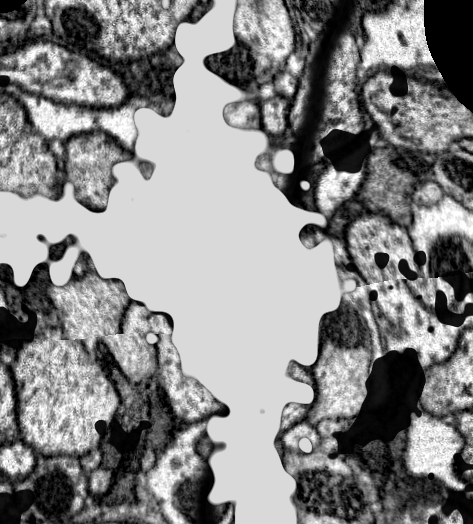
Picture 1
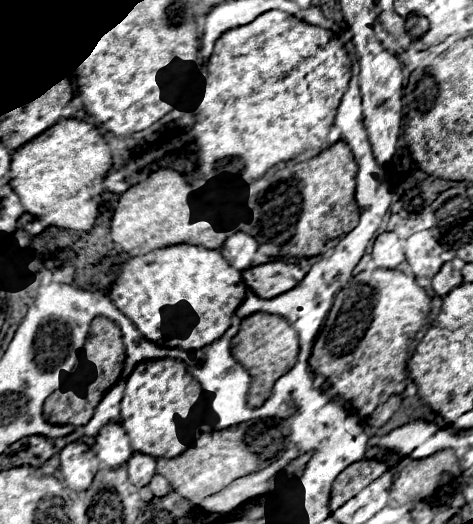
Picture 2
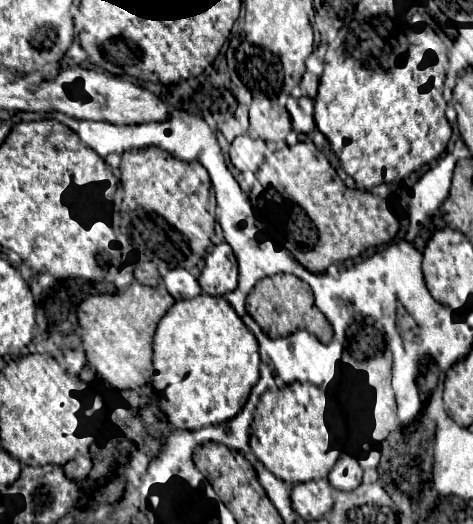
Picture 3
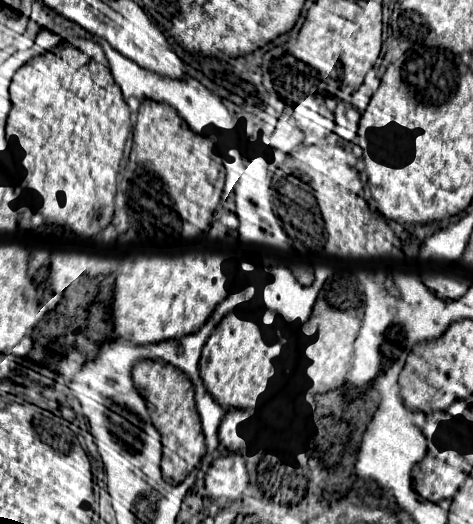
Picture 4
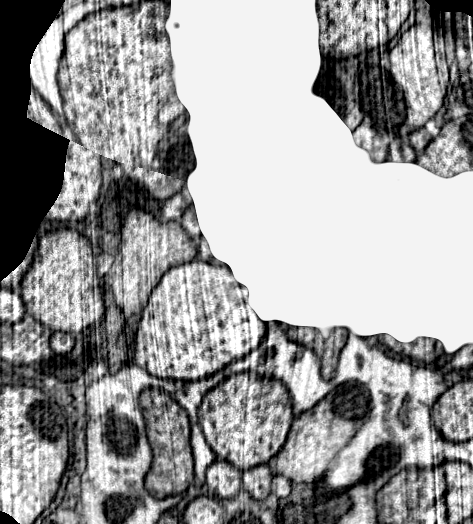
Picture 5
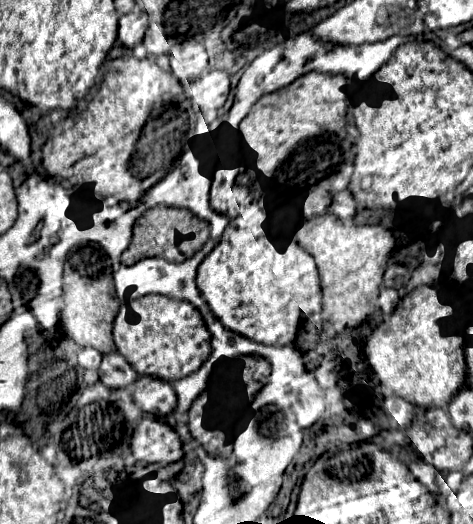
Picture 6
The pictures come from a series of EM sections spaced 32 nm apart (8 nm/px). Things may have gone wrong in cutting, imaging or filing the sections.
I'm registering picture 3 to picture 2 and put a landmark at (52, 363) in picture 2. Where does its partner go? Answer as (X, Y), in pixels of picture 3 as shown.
(216, 523)

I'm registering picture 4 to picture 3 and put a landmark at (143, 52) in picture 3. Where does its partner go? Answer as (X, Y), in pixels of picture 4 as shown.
(180, 10)

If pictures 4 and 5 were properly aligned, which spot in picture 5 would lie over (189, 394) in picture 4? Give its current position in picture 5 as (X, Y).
(187, 430)

